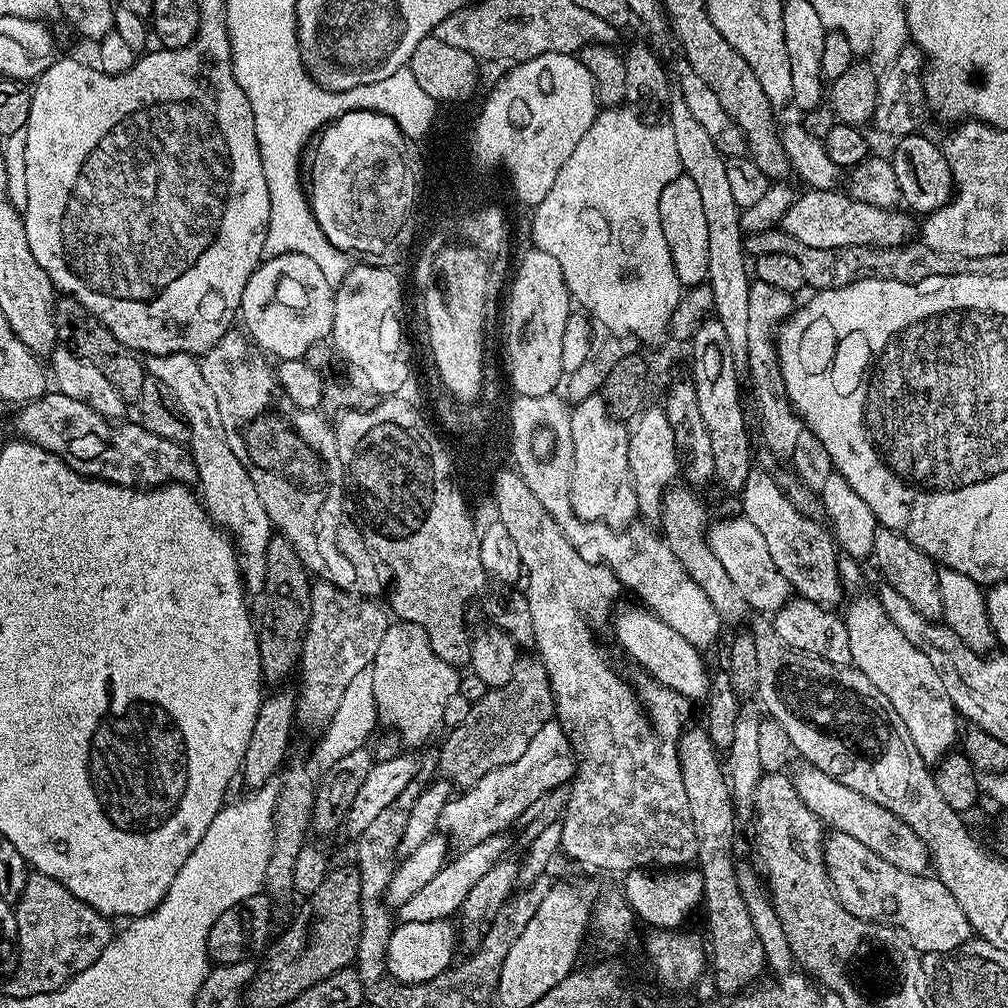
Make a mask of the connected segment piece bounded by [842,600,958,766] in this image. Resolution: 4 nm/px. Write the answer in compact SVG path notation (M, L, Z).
M879 600L872 604L872 608L856 608L852 616L844 612L842 619L850 634L852 664L859 672L866 674L866 678L870 678L870 682L874 682L882 694L886 694L886 702L894 706L906 730L910 730L915 749L926 764L939 764L957 743L958 713L950 702L950 694L946 694L942 678L938 678L938 670L930 666L930 658L919 652L910 638L906 638L906 634L902 634L902 630L890 622Z

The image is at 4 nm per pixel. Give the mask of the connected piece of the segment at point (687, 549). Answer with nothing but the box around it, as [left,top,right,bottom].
[658,486,750,621]

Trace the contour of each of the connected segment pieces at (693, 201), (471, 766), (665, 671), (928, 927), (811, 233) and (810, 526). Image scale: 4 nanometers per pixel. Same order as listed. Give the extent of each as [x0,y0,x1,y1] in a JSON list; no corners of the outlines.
[[658,175,710,285],[439,655,555,789],[612,604,710,701],[824,830,974,952],[782,189,913,249],[738,466,842,606]]

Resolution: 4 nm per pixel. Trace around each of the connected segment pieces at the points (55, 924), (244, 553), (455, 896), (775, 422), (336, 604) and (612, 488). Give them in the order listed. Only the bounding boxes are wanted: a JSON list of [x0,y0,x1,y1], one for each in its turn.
[[6,870,114,996],[144,352,274,593],[396,833,508,924],[746,279,802,461],[295,582,390,728],[570,394,638,530]]

